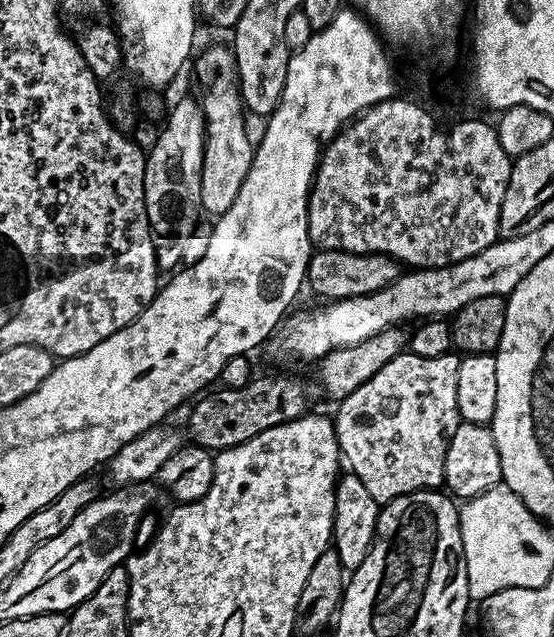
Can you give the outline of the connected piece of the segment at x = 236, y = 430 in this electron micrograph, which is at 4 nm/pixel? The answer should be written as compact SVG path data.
M254 377L245 387L221 388L220 392L201 396L194 404L194 411L188 419L189 439L195 446L200 446L215 453L233 448L234 445L244 444L251 437L274 425L284 424L286 421L296 420L300 415L307 414L309 410L308 399L310 393L307 387L290 377Z

